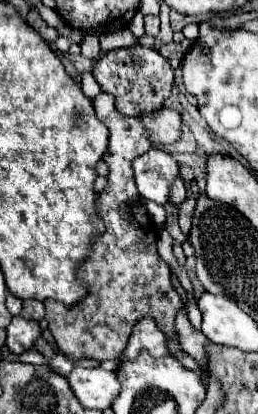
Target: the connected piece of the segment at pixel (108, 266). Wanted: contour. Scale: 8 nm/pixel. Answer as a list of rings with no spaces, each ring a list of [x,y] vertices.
[[[99,93],[93,99],[93,107],[97,117],[109,129],[109,147],[103,155],[103,161],[111,169],[107,177],[109,191],[97,195],[97,211],[103,217],[107,231],[95,243],[109,245],[101,257],[91,253],[79,271],[79,277],[89,289],[85,301],[81,299],[81,303],[73,307],[49,301],[45,303],[45,319],[57,341],[57,347],[71,361],[81,357],[97,361],[119,359],[131,329],[141,317],[151,317],[159,323],[161,329],[173,331],[175,315],[183,305],[171,281],[171,271],[157,253],[157,227],[149,221],[133,181],[133,159],[151,147],[147,129],[139,123],[137,117],[121,115],[115,107],[115,99],[107,93]]]

